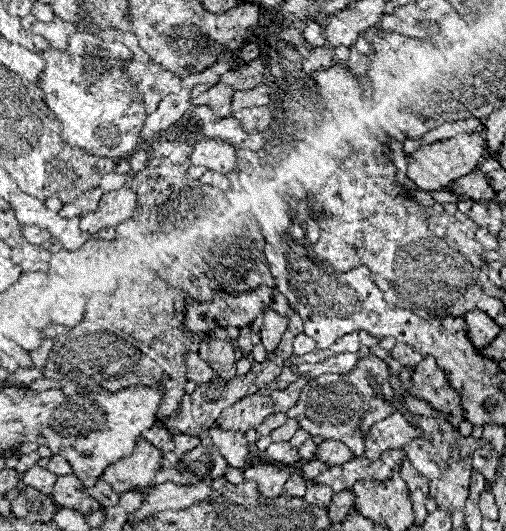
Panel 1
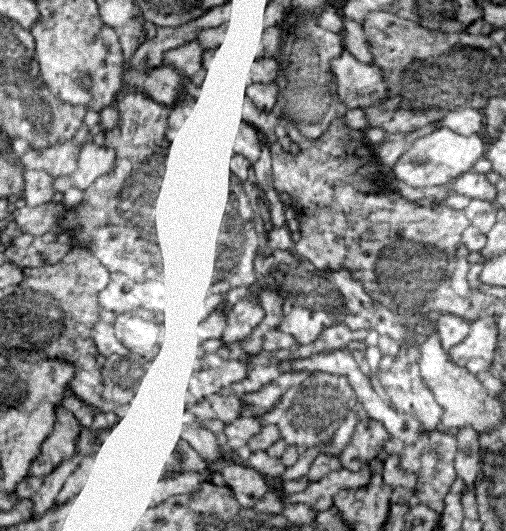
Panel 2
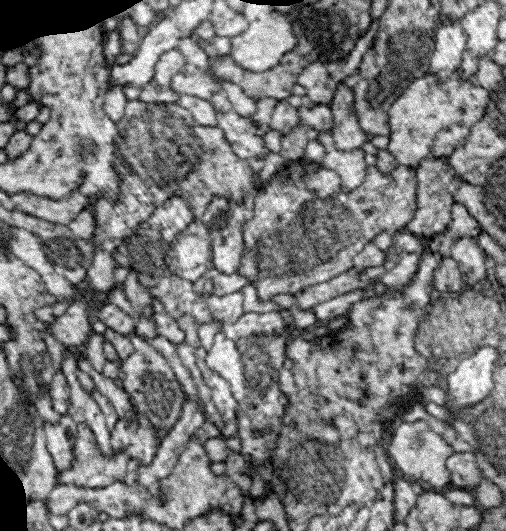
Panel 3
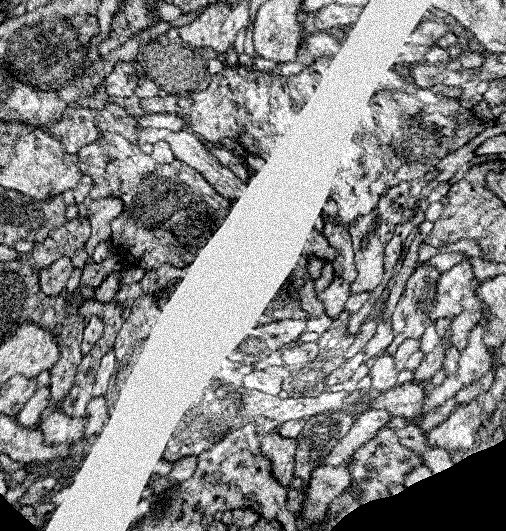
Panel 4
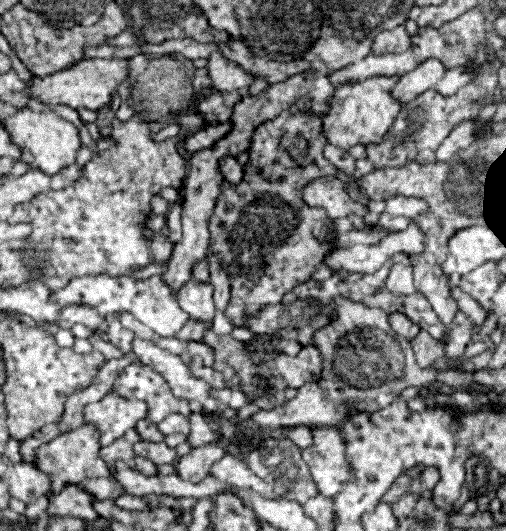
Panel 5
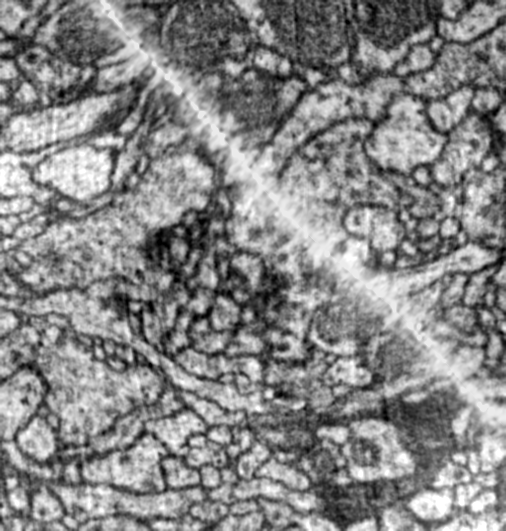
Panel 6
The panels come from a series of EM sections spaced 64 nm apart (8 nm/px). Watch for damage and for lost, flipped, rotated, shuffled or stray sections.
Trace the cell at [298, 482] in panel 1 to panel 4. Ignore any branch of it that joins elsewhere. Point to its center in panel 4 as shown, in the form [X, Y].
[430, 423]

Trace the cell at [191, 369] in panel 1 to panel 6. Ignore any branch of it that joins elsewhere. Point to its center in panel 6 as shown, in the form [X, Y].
[351, 371]

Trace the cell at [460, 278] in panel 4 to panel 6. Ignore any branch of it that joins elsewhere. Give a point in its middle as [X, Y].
[171, 433]

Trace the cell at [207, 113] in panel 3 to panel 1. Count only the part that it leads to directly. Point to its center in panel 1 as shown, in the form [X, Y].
[68, 312]

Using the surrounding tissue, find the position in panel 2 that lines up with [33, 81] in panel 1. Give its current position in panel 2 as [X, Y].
[21, 20]

